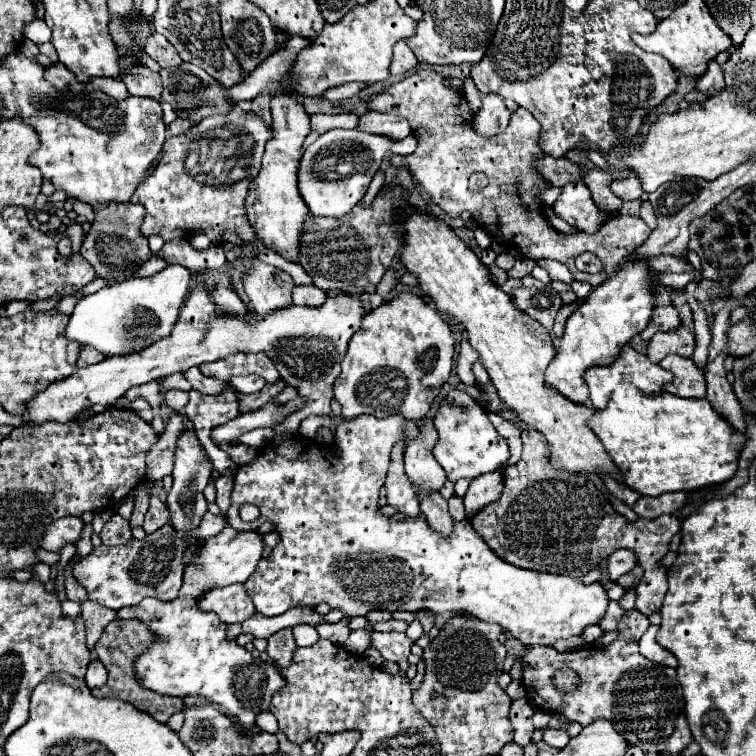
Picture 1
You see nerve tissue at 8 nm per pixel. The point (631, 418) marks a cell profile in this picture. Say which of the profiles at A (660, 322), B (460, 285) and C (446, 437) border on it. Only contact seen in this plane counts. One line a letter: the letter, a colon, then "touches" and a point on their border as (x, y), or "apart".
A: apart
B: touches (603, 446)
C: apart

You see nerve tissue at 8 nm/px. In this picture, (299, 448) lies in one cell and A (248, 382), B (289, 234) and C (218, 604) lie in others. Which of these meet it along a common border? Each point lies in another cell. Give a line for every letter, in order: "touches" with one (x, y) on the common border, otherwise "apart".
A: apart
B: apart
C: touches (250, 598)

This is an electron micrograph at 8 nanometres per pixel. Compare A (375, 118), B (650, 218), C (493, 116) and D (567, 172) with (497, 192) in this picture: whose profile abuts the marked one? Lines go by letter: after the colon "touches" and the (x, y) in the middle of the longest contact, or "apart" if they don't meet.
A: touches (395, 115)
B: touches (645, 223)
C: touches (490, 137)
D: touches (537, 172)

